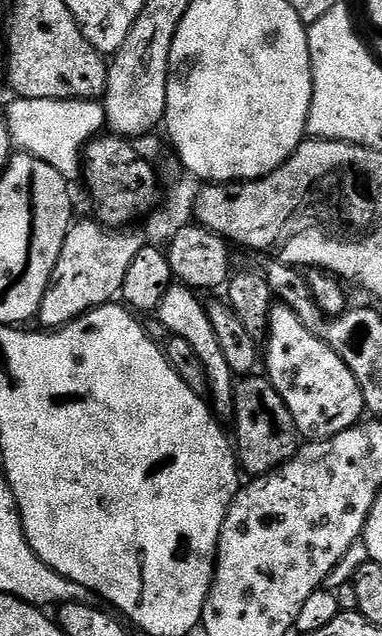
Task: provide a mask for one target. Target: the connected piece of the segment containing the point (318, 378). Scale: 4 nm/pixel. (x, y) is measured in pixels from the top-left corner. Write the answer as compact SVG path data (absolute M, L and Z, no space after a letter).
M276 304L272 308L265 340L265 376L273 383L277 395L285 399L285 407L289 407L289 415L293 415L300 438L324 441L364 420L361 387L357 387L353 371L345 367L345 359L326 345L322 337L313 335L287 305Z

